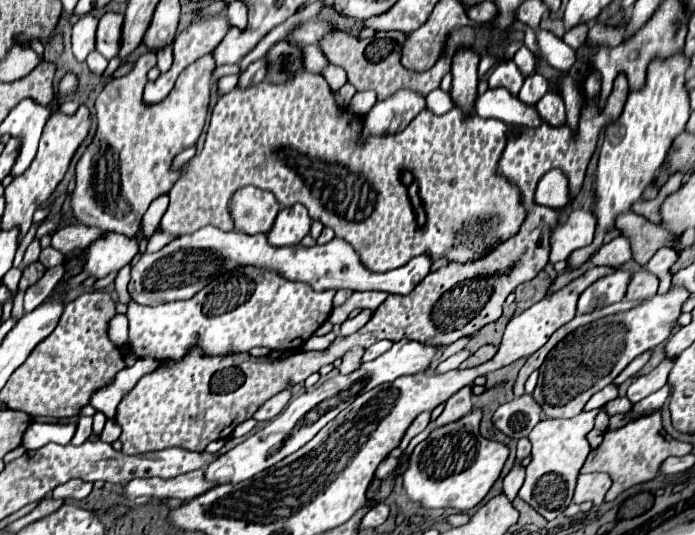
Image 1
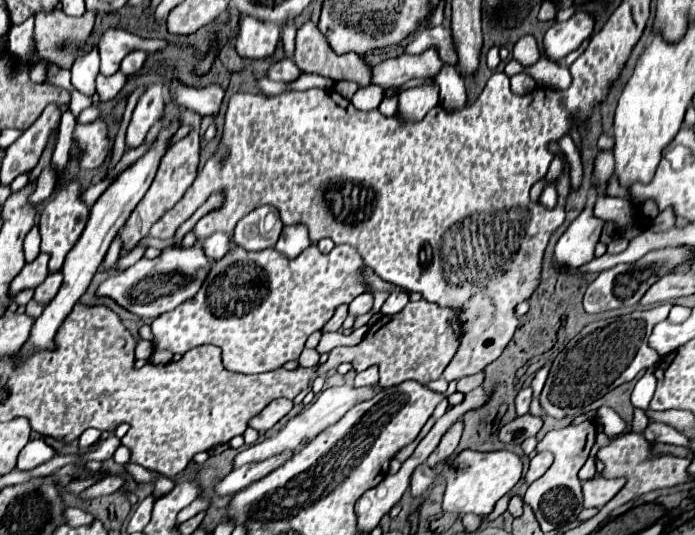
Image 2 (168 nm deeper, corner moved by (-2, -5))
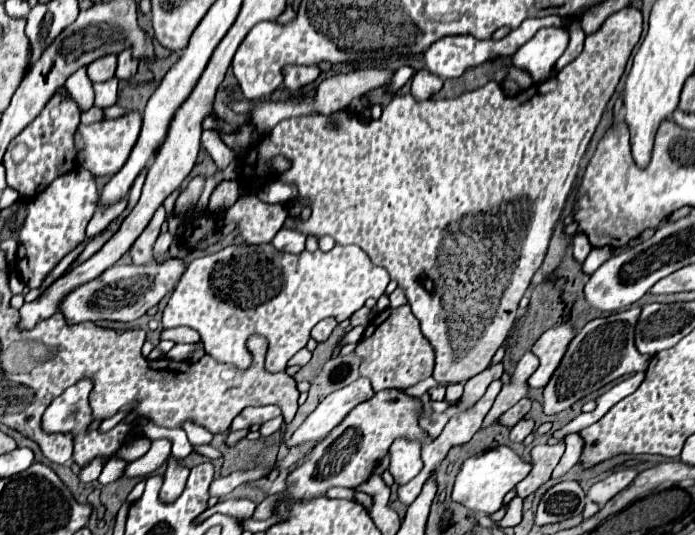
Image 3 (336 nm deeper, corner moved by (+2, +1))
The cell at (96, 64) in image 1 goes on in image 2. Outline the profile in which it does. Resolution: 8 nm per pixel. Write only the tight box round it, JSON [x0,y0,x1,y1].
[96,72,126,100]

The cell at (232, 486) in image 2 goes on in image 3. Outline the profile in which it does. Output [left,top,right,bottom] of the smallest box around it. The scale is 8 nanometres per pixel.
[288,378,374,446]

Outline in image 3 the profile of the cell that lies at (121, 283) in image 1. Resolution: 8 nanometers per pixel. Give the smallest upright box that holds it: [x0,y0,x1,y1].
[160,326,201,344]

